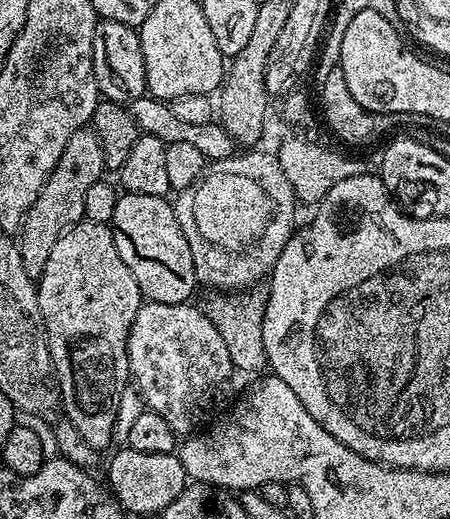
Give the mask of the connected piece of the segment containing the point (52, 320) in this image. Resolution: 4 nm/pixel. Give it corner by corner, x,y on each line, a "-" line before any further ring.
81,221
74,224
66,233
62,233
62,237
58,237
58,241
54,241
54,250
51,251
50,257
46,261
46,269
42,269
36,292
38,293
38,305
42,309
42,317
46,325
46,333
48,334
48,348
52,358
54,378
58,384
62,411
64,407
63,414
72,422
74,429
78,429
78,433
82,433
83,439
86,440
86,445
97,449
111,448
113,446
114,417
118,413
118,401
122,397
124,388
129,386
130,383
128,373
128,334
134,325
134,317
138,317
138,309
142,302
138,281
134,281
134,273
130,273
126,261
122,261
122,256
118,253
118,245
114,245
111,226
106,223

